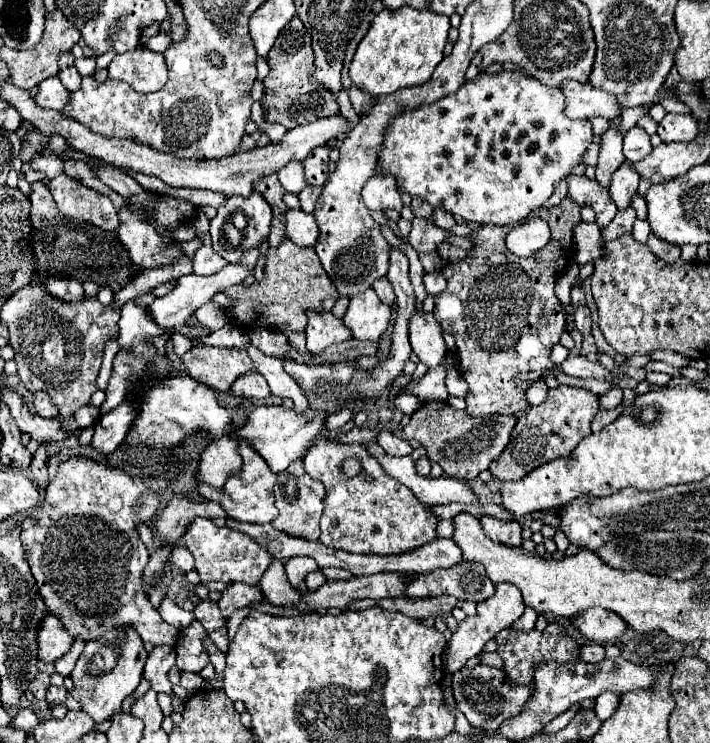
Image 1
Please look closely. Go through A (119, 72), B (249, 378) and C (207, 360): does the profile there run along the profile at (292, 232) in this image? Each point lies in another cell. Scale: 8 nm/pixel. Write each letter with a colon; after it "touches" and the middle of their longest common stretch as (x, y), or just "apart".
A: apart
B: apart
C: apart

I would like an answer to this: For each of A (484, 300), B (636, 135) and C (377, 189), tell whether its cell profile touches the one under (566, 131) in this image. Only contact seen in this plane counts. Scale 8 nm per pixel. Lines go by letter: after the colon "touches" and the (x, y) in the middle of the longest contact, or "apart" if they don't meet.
A: touches (497, 225)
B: apart
C: touches (395, 178)

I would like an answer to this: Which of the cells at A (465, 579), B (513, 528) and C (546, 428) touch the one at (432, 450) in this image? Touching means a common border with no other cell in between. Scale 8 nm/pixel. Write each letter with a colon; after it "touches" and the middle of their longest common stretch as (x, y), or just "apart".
A: apart
B: apart
C: touches (507, 444)

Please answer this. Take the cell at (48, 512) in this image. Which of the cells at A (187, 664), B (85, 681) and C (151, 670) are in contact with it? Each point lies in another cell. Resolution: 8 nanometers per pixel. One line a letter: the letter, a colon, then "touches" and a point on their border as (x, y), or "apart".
A: touches (176, 639)
B: touches (120, 630)
C: touches (164, 644)

